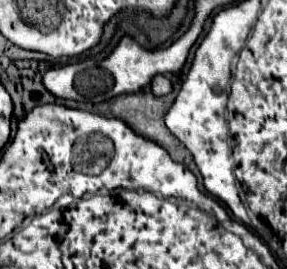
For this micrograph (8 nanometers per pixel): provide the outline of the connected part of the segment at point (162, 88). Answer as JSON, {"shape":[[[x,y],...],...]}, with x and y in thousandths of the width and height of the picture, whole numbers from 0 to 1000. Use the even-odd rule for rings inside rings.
{"shape":[[[547,279],[547,286],[533,286],[533,301],[526,301],[526,331],[533,331],[533,346],[540,346],[547,361],[568,361],[568,353],[589,353],[589,346],[596,346],[603,316],[596,316],[596,301],[589,301],[582,286]]]}

